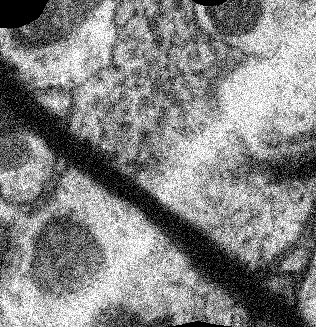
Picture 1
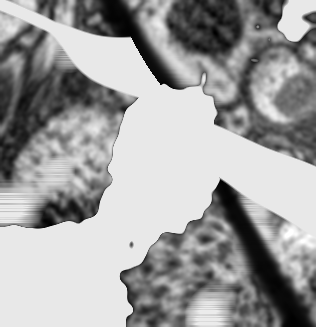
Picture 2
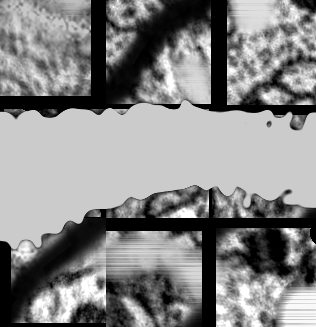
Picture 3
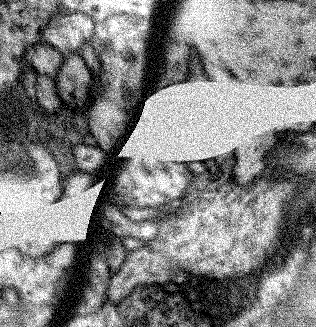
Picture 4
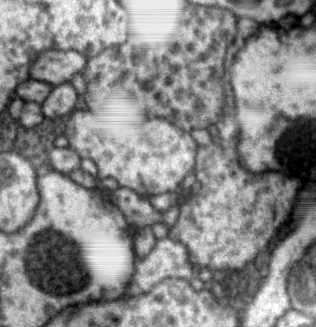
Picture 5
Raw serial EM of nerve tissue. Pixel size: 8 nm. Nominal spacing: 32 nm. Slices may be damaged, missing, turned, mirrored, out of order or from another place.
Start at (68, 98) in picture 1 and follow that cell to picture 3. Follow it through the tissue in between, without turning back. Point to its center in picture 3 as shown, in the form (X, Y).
(305, 78)

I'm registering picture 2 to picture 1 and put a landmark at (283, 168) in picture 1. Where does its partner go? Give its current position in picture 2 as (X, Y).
(48, 220)

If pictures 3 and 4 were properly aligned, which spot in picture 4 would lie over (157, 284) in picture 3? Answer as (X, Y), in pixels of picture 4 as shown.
(62, 129)

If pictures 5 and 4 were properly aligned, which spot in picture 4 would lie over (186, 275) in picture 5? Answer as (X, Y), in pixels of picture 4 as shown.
(160, 280)

